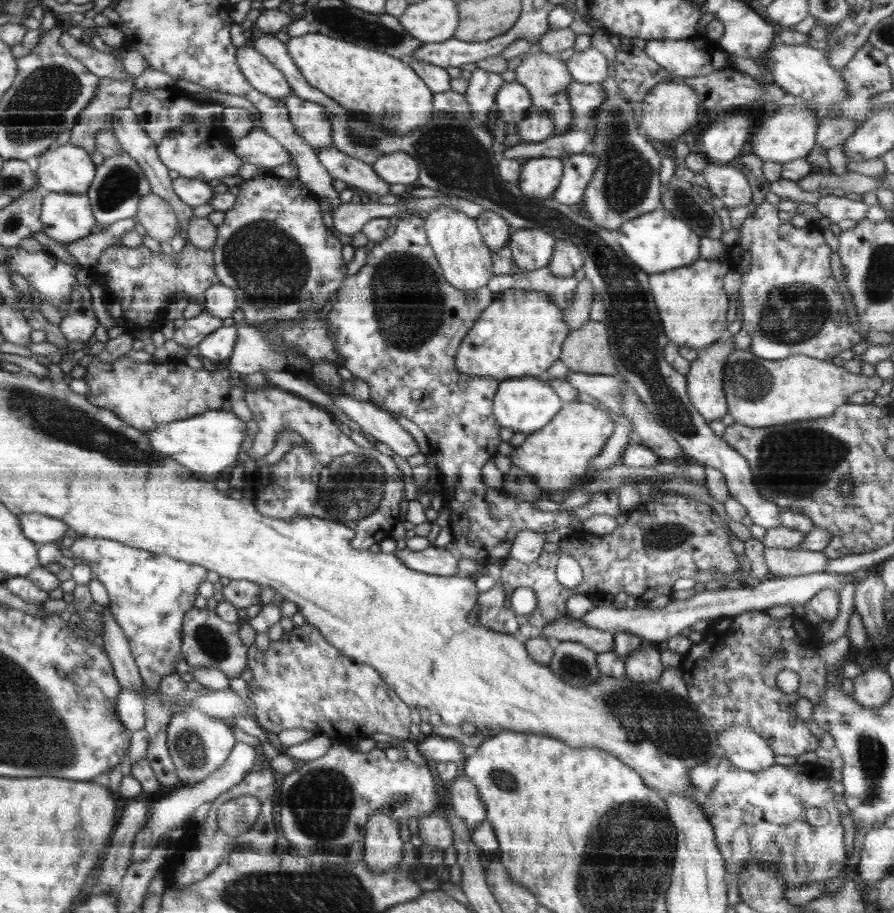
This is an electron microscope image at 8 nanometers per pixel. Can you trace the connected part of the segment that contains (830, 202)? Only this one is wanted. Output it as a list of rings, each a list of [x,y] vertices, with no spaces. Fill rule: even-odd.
[[[835,195],[822,196],[816,204],[816,209],[821,216],[828,218],[830,222],[840,222],[840,220],[861,221],[866,218],[868,204],[863,200],[857,202],[847,197]]]

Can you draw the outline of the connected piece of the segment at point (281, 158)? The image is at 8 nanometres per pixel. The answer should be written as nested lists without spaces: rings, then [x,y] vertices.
[[[262,128],[251,129],[244,138],[232,138],[232,151],[244,159],[244,162],[258,167],[266,166],[270,172],[293,160],[290,152]]]

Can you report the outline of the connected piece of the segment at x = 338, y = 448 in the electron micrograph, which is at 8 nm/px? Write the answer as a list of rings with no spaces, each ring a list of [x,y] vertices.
[[[268,385],[264,387],[254,387],[252,389],[245,389],[245,399],[250,412],[252,413],[253,420],[258,424],[258,432],[256,432],[256,436],[254,436],[254,442],[252,442],[252,447],[250,451],[248,451],[248,455],[252,460],[258,461],[262,456],[266,456],[266,454],[270,453],[273,447],[276,444],[278,439],[278,434],[284,429],[294,430],[302,436],[303,440],[306,441],[306,446],[303,444],[298,445],[295,444],[292,446],[275,464],[264,464],[264,466],[258,466],[255,476],[250,478],[249,485],[252,488],[252,501],[254,506],[256,507],[256,511],[258,513],[273,518],[273,519],[294,519],[296,515],[306,515],[306,516],[316,516],[320,517],[324,520],[336,521],[340,524],[348,525],[348,527],[354,529],[354,538],[352,538],[352,542],[350,545],[353,546],[355,550],[369,550],[373,544],[379,544],[385,538],[391,538],[393,536],[392,531],[393,528],[398,523],[399,517],[401,516],[404,510],[404,504],[406,502],[406,498],[411,496],[411,489],[406,487],[403,481],[403,474],[398,468],[398,466],[394,463],[394,459],[386,454],[382,454],[382,452],[378,451],[375,447],[373,448],[364,448],[356,444],[356,442],[352,441],[348,435],[342,433],[340,428],[338,427],[340,424],[334,419],[334,416],[328,412],[325,408],[319,407],[313,402],[309,402],[304,397],[301,397],[298,394],[291,393],[290,391],[286,391],[279,386]]]

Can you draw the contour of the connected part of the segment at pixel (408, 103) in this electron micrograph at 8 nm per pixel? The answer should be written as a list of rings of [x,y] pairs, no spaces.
[[[321,32],[290,37],[286,48],[308,84],[338,101],[342,107],[359,111],[361,117],[370,119],[368,114],[380,114],[372,120],[382,122],[382,126],[392,130],[390,133],[406,135],[430,121],[434,93],[403,59]]]

